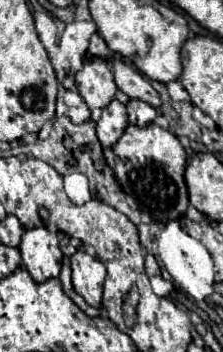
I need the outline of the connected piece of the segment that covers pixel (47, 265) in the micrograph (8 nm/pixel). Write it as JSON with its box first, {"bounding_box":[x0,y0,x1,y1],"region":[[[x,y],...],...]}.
{"bounding_box":[19,226,63,282],"region":[[[41,226],[25,230],[19,250],[23,256],[23,266],[35,282],[45,282],[59,276],[63,254],[59,248],[59,238],[47,228]]]}

